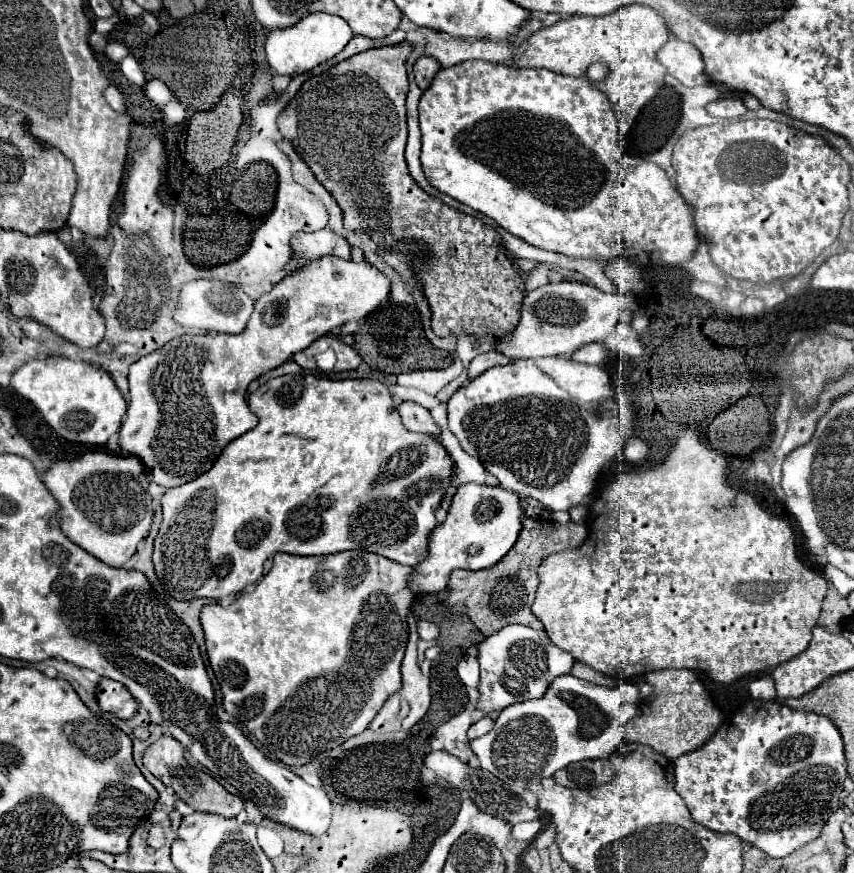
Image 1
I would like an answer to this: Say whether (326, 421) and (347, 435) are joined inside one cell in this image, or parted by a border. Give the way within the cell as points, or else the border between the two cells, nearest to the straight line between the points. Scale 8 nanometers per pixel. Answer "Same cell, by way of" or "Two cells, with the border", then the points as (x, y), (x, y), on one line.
Same cell, by way of (333, 430)

